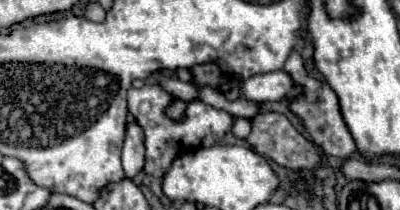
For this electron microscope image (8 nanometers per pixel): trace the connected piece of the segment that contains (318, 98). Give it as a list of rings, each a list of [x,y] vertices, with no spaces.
[[[296,50],[288,56],[288,60],[286,60],[286,64],[284,64],[284,70],[294,78],[296,84],[304,86],[304,98],[294,100],[290,108],[292,108],[294,114],[302,116],[302,120],[304,120],[308,132],[312,134],[312,140],[314,140],[328,156],[342,158],[342,160],[350,158],[350,156],[356,152],[356,142],[354,142],[354,138],[352,138],[352,134],[350,134],[350,130],[348,130],[344,118],[342,118],[336,92],[334,92],[326,82],[318,82],[318,80],[310,78],[310,76],[306,74],[302,56],[300,56]]]

